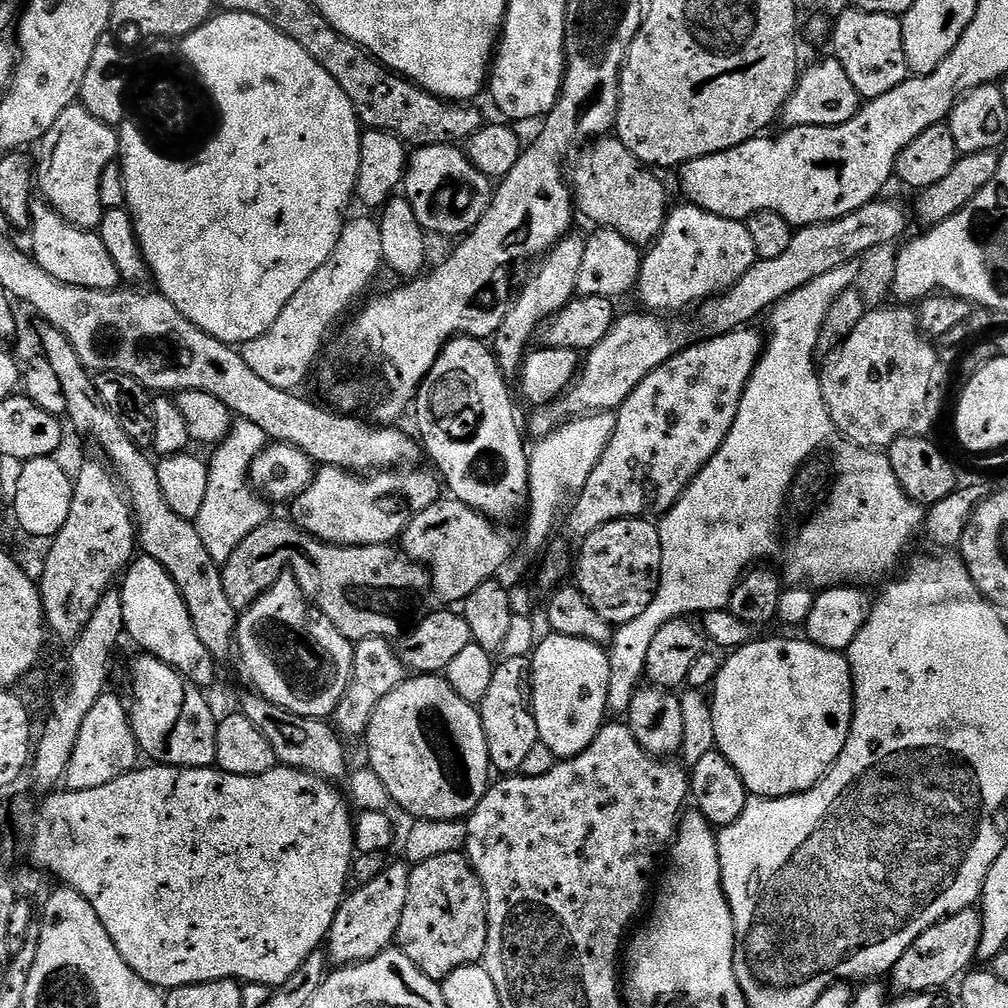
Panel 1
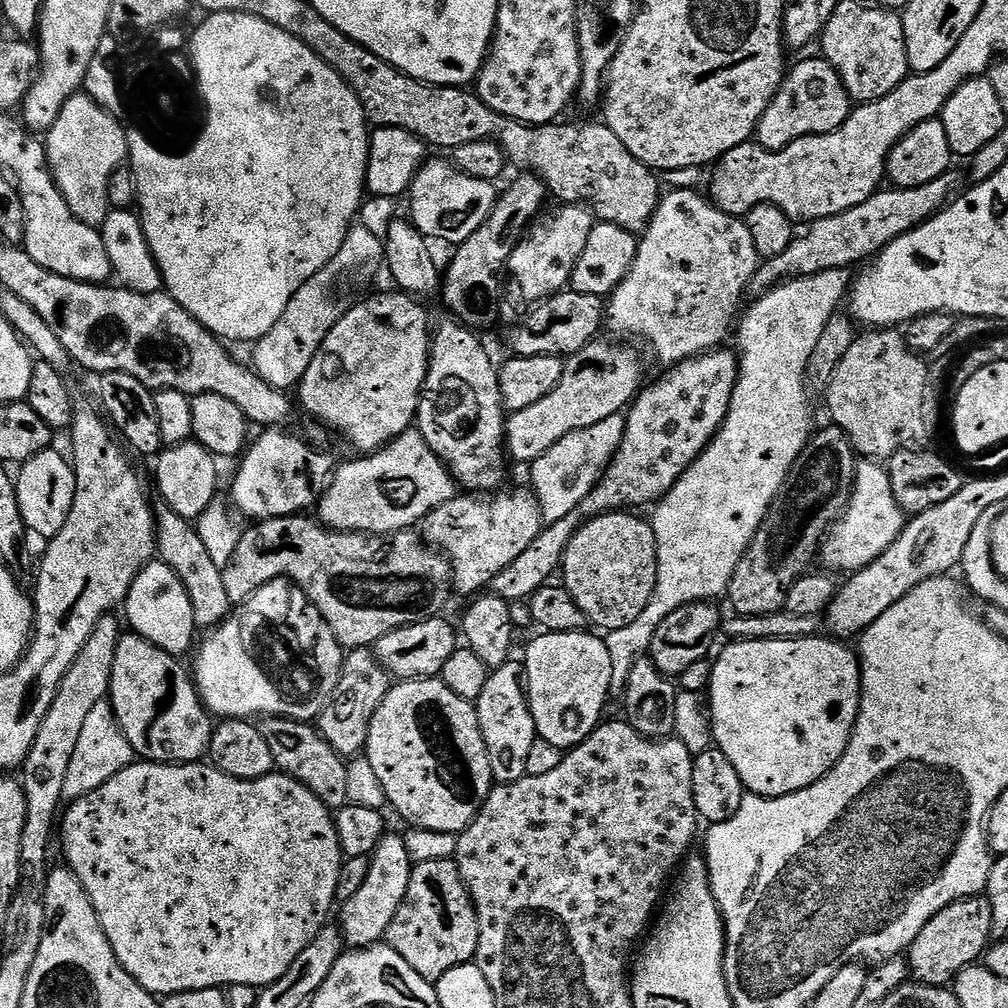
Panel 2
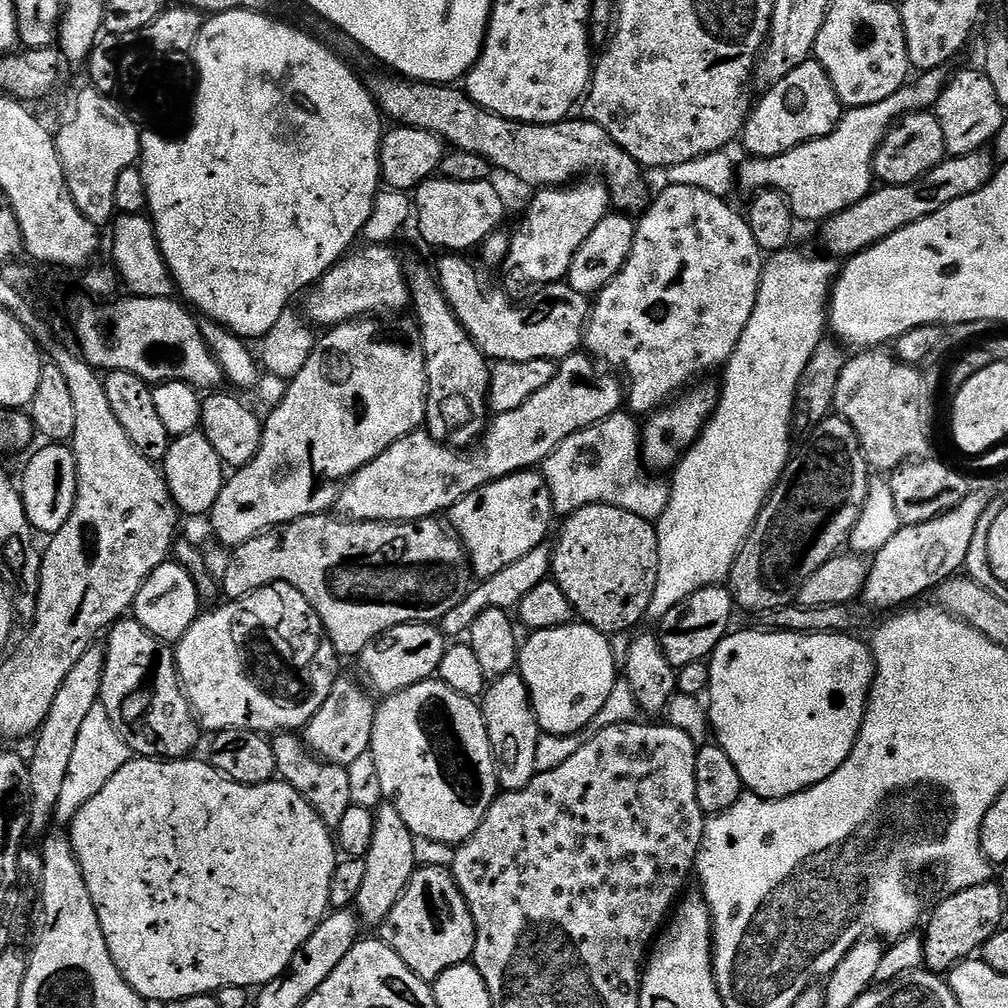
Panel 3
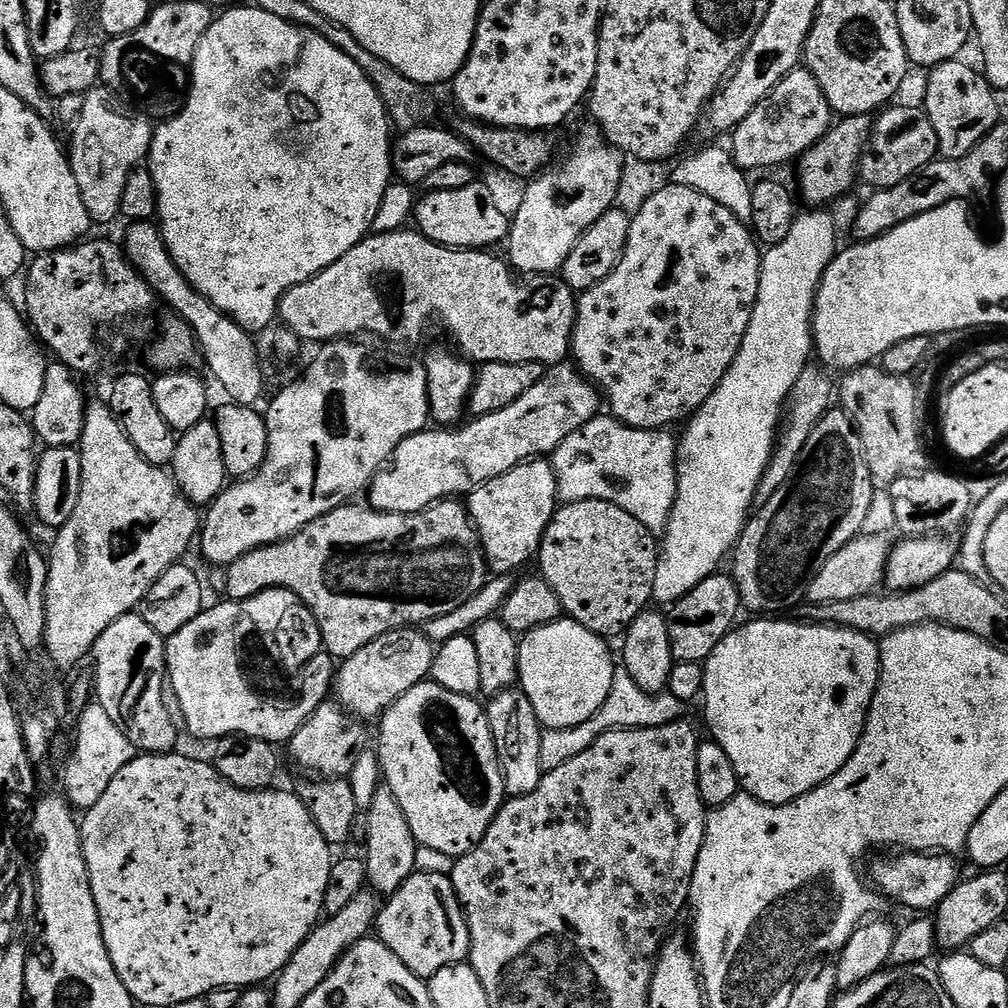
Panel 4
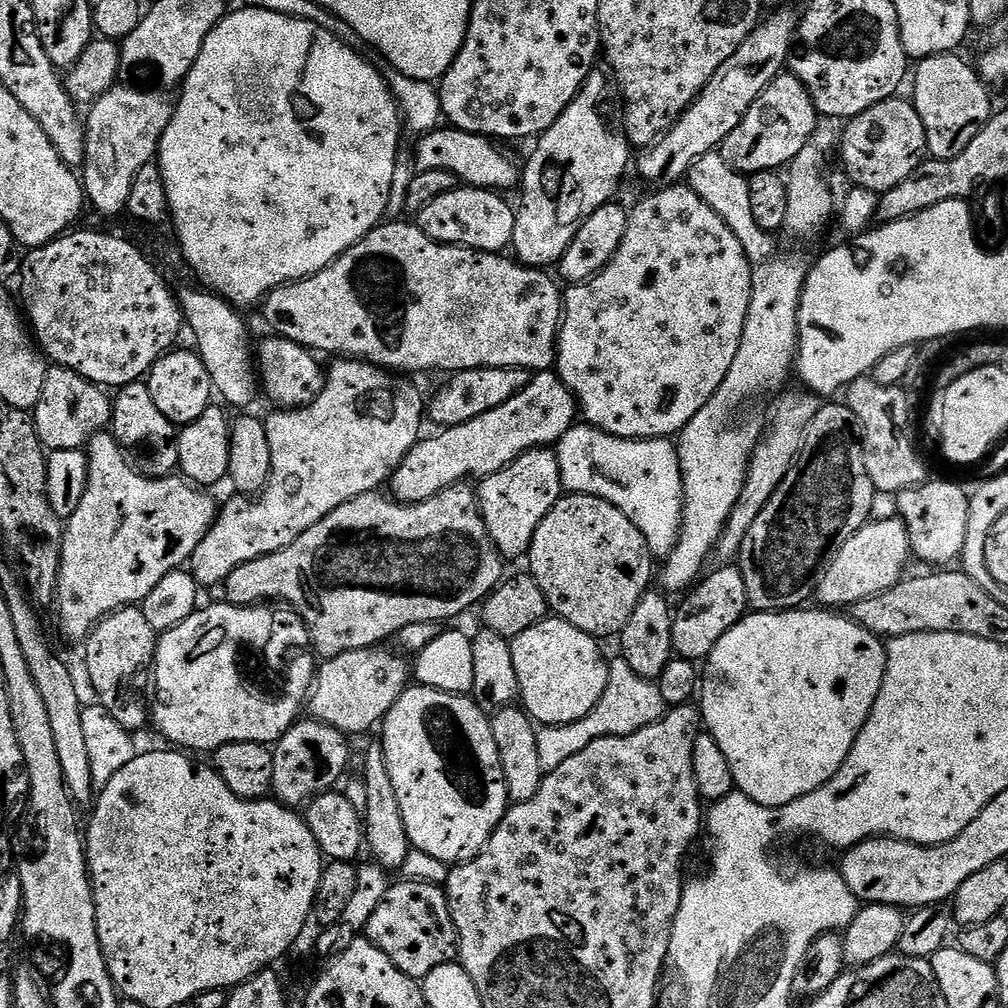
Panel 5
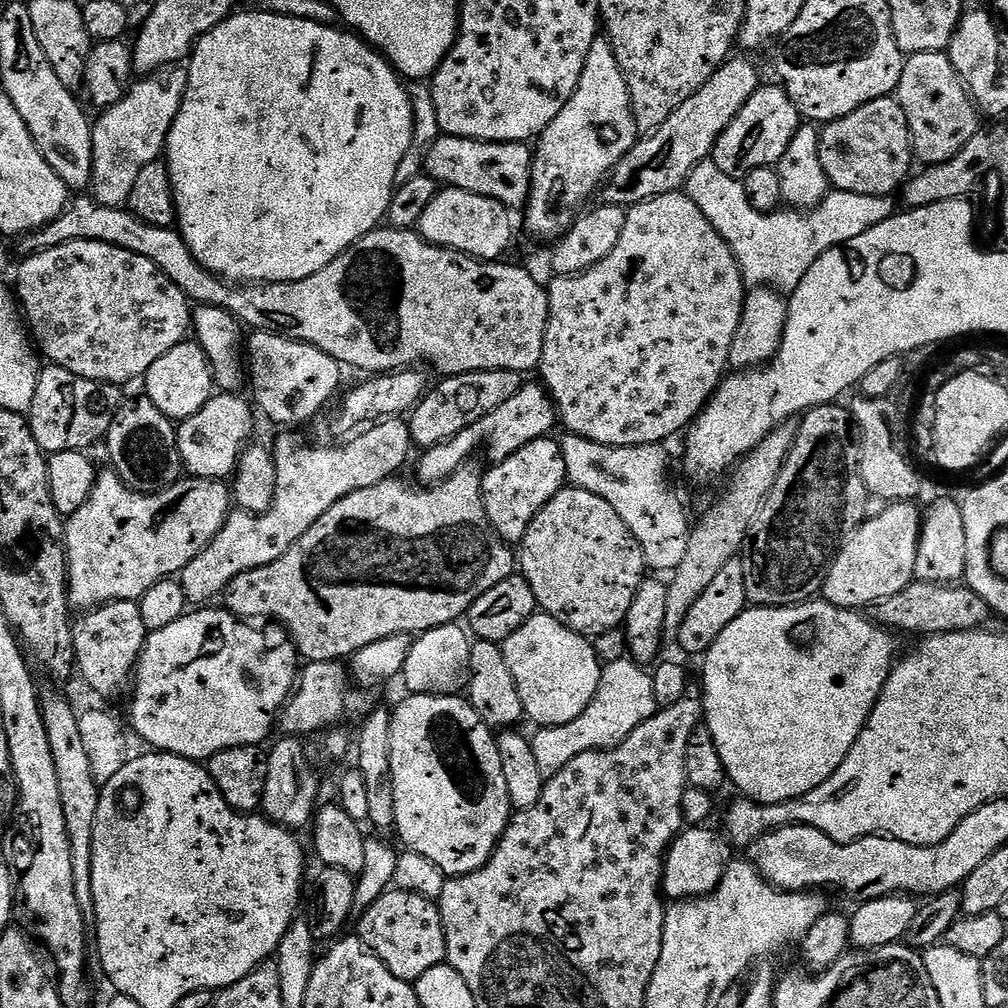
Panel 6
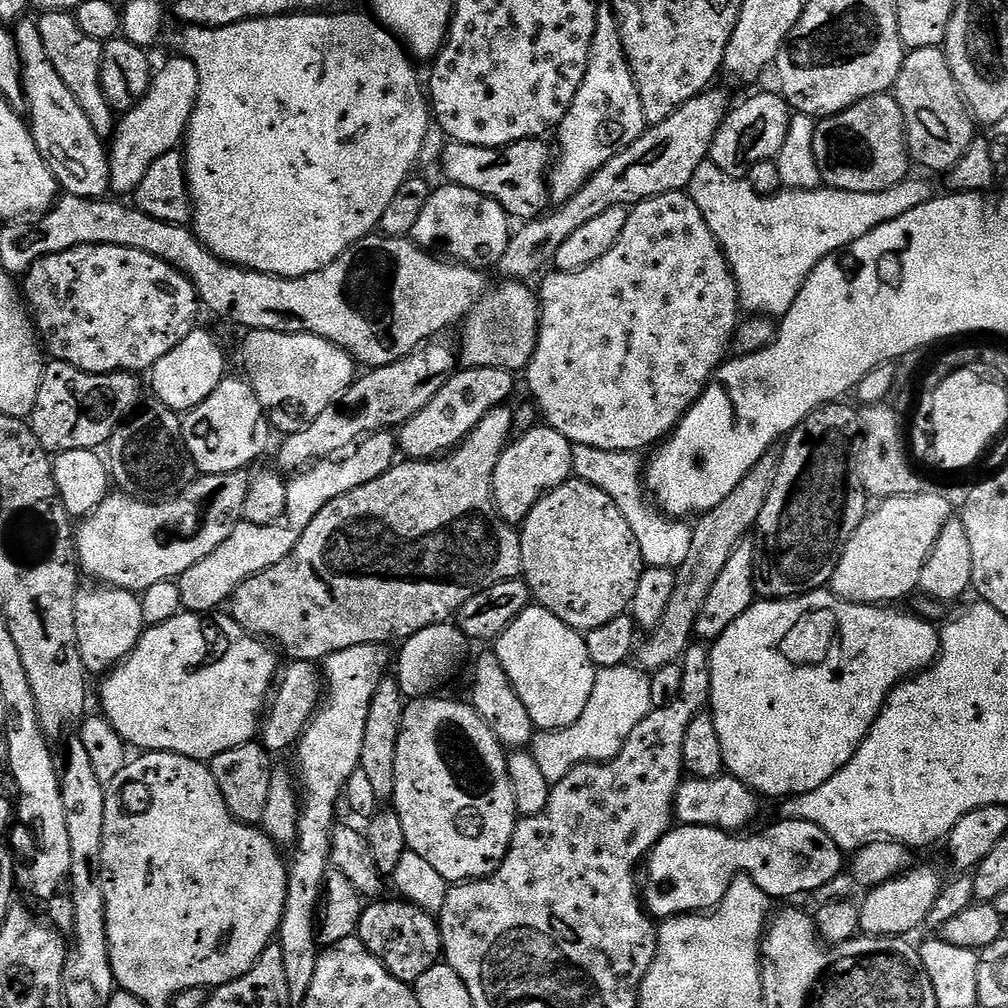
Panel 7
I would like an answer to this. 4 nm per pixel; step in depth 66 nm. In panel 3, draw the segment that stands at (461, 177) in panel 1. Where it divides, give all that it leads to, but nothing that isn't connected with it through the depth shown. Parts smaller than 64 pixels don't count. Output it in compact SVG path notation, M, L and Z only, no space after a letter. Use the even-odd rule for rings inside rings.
M429 178L414 192L414 224L420 227L420 236L436 248L452 254L467 253L467 248L483 245L490 233L497 231L504 220L504 200L492 182L454 182L443 178Z

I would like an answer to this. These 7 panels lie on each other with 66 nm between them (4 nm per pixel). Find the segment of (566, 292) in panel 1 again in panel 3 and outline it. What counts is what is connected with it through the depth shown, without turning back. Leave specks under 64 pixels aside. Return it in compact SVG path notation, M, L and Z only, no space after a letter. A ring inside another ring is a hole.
M584 178L571 186L545 188L528 204L524 221L511 233L508 241L509 265L513 264L532 286L543 286L563 281L570 270L578 246L590 238L594 226L609 215L610 197L608 186L600 178Z

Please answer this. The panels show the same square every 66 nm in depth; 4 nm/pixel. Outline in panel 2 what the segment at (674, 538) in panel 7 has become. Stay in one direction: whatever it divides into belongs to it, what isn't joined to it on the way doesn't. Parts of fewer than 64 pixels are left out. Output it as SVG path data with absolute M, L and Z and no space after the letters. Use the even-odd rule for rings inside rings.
M623 415L611 416L603 422L597 422L595 426L574 430L566 434L566 438L554 442L554 446L550 446L546 454L532 461L530 487L540 503L545 525L566 518L566 514L573 512L586 498L586 494L590 494L590 490L600 481L601 476L608 469L608 463L614 458L622 442L624 422Z

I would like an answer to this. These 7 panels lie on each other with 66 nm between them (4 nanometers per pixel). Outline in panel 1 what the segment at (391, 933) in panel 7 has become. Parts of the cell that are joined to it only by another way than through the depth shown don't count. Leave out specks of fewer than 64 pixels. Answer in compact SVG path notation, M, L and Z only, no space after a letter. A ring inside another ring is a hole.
M464 852L438 854L438 858L429 858L409 871L406 910L402 910L402 922L398 922L394 944L399 952L410 958L410 962L414 962L414 966L418 966L418 970L422 970L422 974L442 982L462 966L480 964L486 950L487 933L484 887Z

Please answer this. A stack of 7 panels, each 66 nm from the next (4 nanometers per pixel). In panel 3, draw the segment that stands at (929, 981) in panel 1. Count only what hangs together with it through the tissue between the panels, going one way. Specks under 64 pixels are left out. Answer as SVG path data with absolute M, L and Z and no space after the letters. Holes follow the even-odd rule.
M989 882L970 886L961 892L945 895L945 900L932 912L922 928L924 938L923 967L929 972L947 974L962 960L975 957L990 934L1000 931L1004 920L1005 892L999 883Z

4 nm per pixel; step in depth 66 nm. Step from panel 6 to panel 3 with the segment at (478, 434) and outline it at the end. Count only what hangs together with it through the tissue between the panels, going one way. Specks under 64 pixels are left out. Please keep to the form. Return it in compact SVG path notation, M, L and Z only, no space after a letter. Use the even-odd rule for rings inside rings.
M580 355L559 361L554 378L538 394L526 398L518 410L495 413L487 421L478 443L467 451L439 444L427 430L398 438L378 458L348 477L340 492L340 508L344 511L341 513L350 520L387 524L427 520L447 513L466 494L484 484L543 465L544 459L570 434L621 411L625 403L626 392L621 381L607 371L599 372L591 355Z

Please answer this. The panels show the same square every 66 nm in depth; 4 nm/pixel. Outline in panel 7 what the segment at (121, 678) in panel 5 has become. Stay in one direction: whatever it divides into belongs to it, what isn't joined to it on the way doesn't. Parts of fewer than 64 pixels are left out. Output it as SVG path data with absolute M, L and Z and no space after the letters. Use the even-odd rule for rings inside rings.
M96 586L93 592L81 591L76 597L76 633L78 654L82 658L85 673L104 674L115 668L134 650L145 627L137 593L107 586Z

